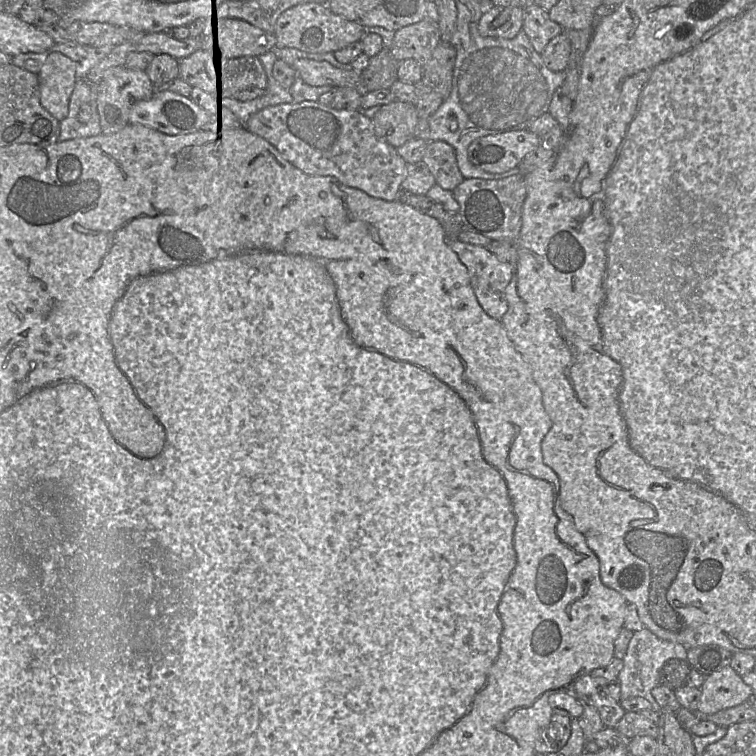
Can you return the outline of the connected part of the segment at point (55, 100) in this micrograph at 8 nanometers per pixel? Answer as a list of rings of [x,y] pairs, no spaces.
[[[60,52],[51,53],[40,73],[42,106],[57,120],[68,116],[70,98],[76,86],[76,64]]]

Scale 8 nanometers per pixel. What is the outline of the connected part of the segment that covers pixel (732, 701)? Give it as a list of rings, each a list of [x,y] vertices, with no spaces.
[[[729,665],[708,676],[702,685],[701,699],[697,712],[701,716],[715,714],[737,706],[754,696],[752,688]]]

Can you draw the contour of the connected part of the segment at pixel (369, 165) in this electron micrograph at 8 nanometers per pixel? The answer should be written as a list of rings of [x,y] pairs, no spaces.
[[[303,101],[300,103],[284,103],[275,106],[266,107],[250,116],[246,122],[245,128],[272,144],[279,153],[289,161],[293,166],[300,169],[304,173],[312,176],[331,176],[339,180],[343,185],[362,190],[371,197],[382,199],[385,201],[398,200],[401,183],[407,176],[407,163],[398,154],[397,149],[380,139],[374,130],[372,119],[368,118],[362,110],[337,110],[330,106],[320,104],[317,101]]]

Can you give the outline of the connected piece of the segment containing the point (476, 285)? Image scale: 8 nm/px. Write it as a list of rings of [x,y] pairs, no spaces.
[[[447,240],[449,248],[455,252],[460,262],[467,268],[470,284],[482,309],[491,317],[501,321],[508,309],[506,287],[512,278],[510,262],[501,262],[486,247],[459,240]]]

